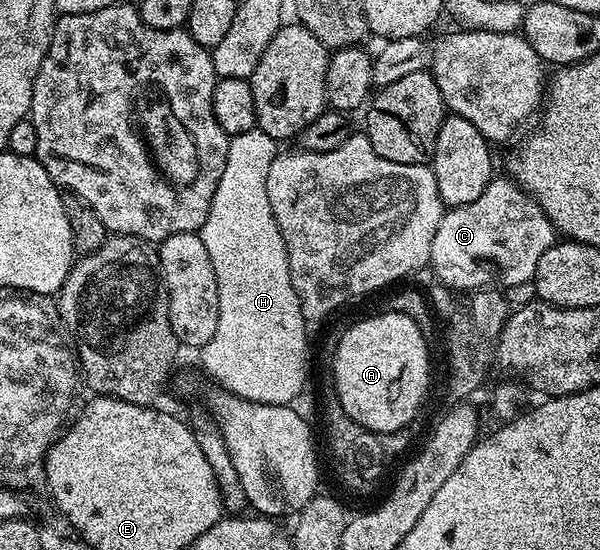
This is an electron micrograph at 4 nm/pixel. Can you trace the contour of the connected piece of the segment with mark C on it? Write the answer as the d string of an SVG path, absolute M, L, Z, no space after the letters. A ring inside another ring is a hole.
M506 175L496 176L481 191L473 203L465 203L448 208L437 227L437 235L433 235L433 256L442 282L448 289L456 291L483 291L487 285L508 287L517 283L525 283L534 278L537 271L537 259L545 255L549 246L556 244L557 234L550 219L541 211L541 207Z

